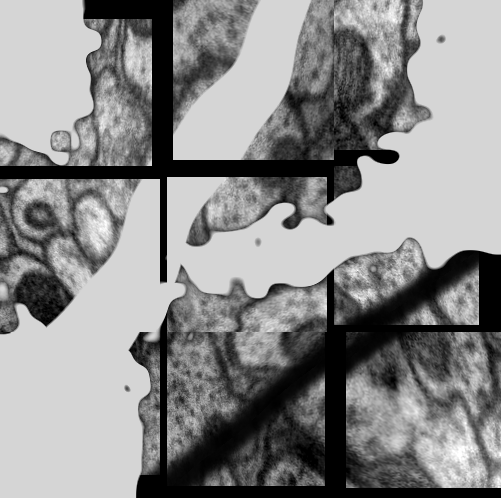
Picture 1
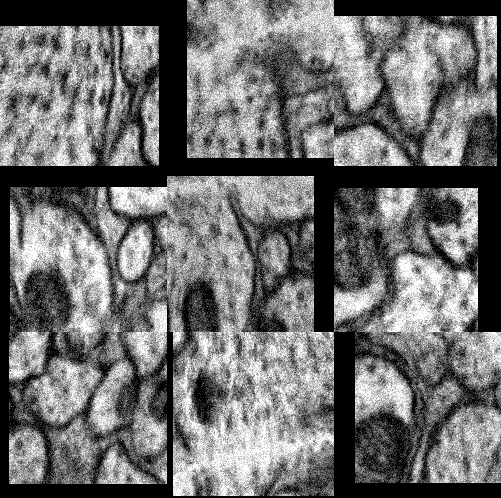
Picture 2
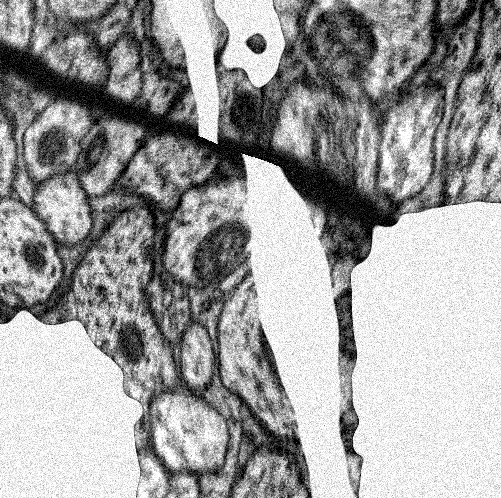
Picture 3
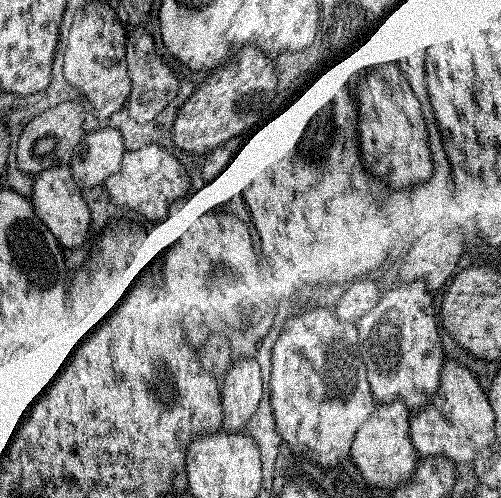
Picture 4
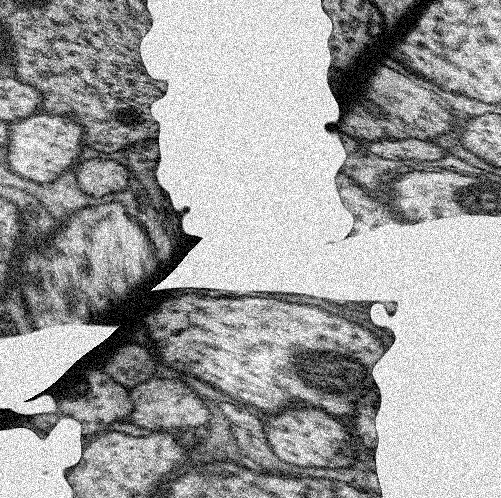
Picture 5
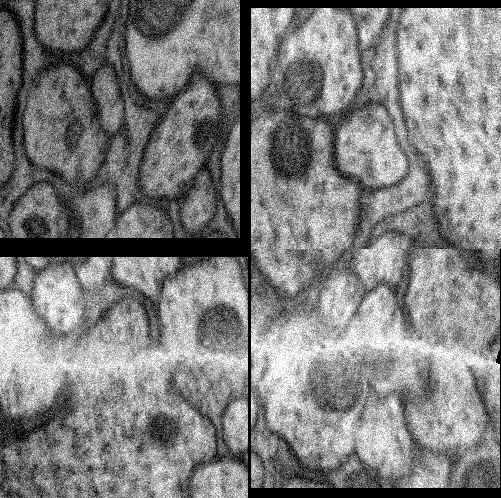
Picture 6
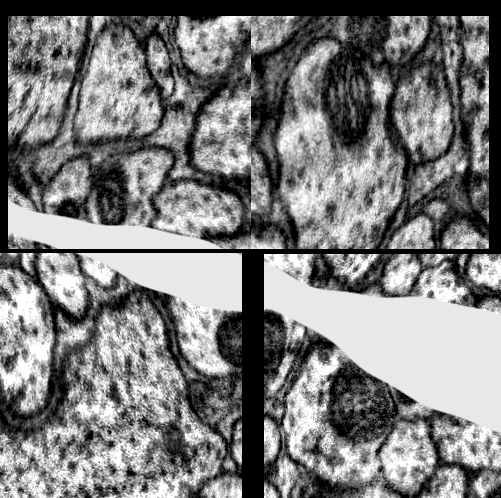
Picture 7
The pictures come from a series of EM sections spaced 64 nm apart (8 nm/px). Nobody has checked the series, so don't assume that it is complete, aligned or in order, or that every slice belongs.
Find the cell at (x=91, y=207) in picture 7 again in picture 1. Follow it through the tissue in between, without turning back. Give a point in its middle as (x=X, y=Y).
(x=93, y=220)

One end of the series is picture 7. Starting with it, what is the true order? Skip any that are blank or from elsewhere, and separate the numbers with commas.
7, 5, 6, 3, 2, 4, 1

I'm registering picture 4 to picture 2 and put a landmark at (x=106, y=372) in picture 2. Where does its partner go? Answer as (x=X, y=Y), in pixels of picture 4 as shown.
(x=102, y=183)

